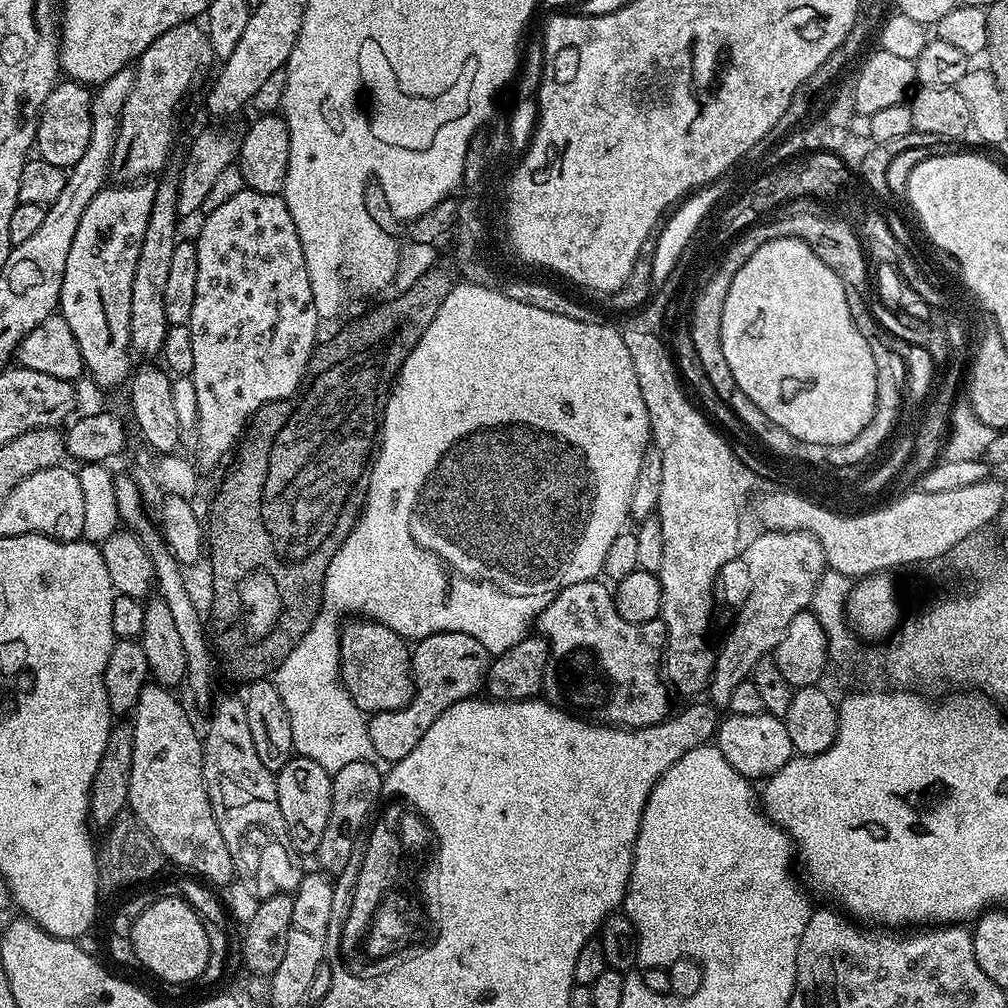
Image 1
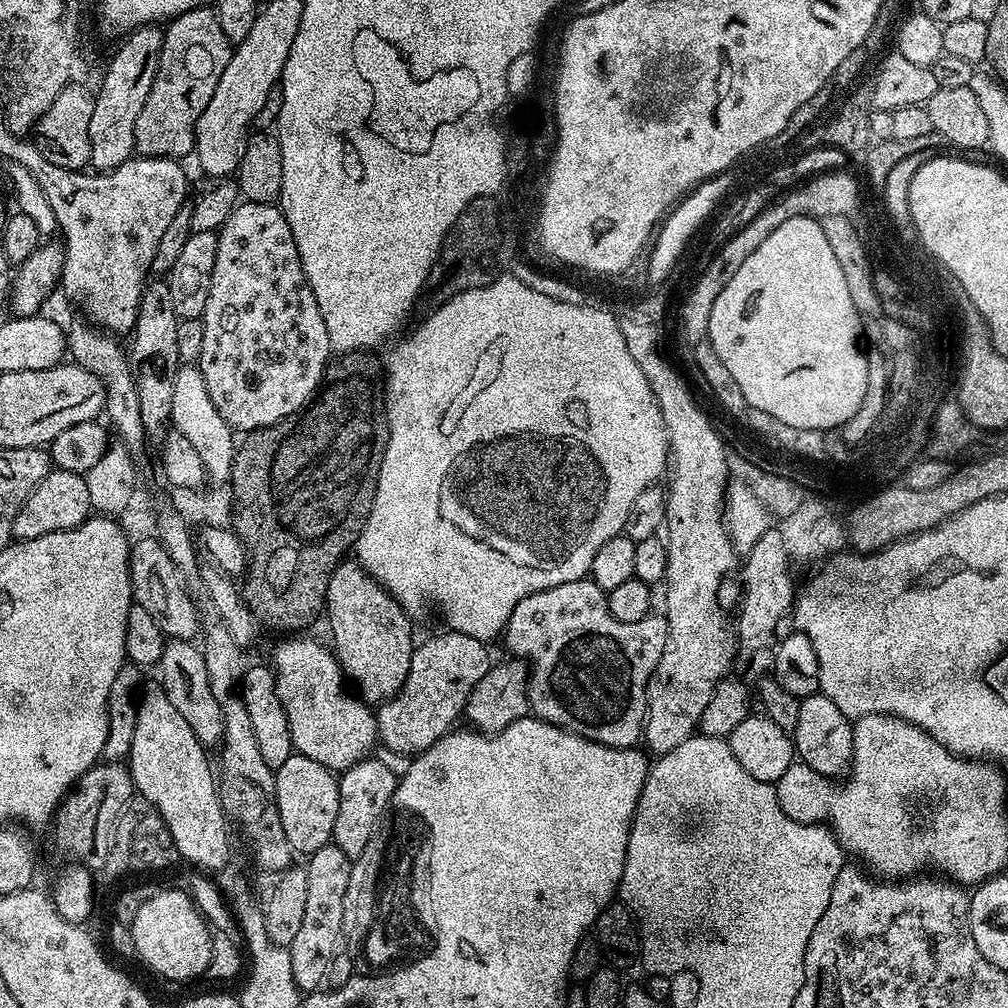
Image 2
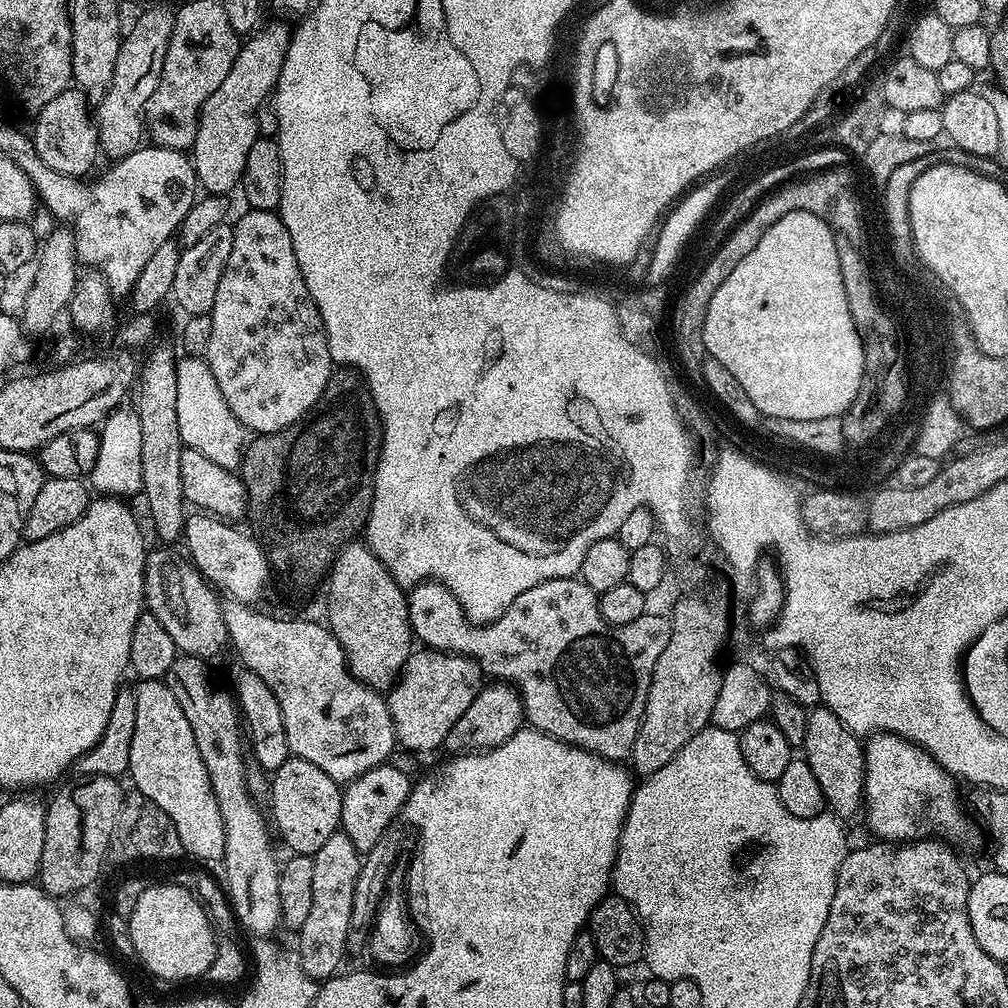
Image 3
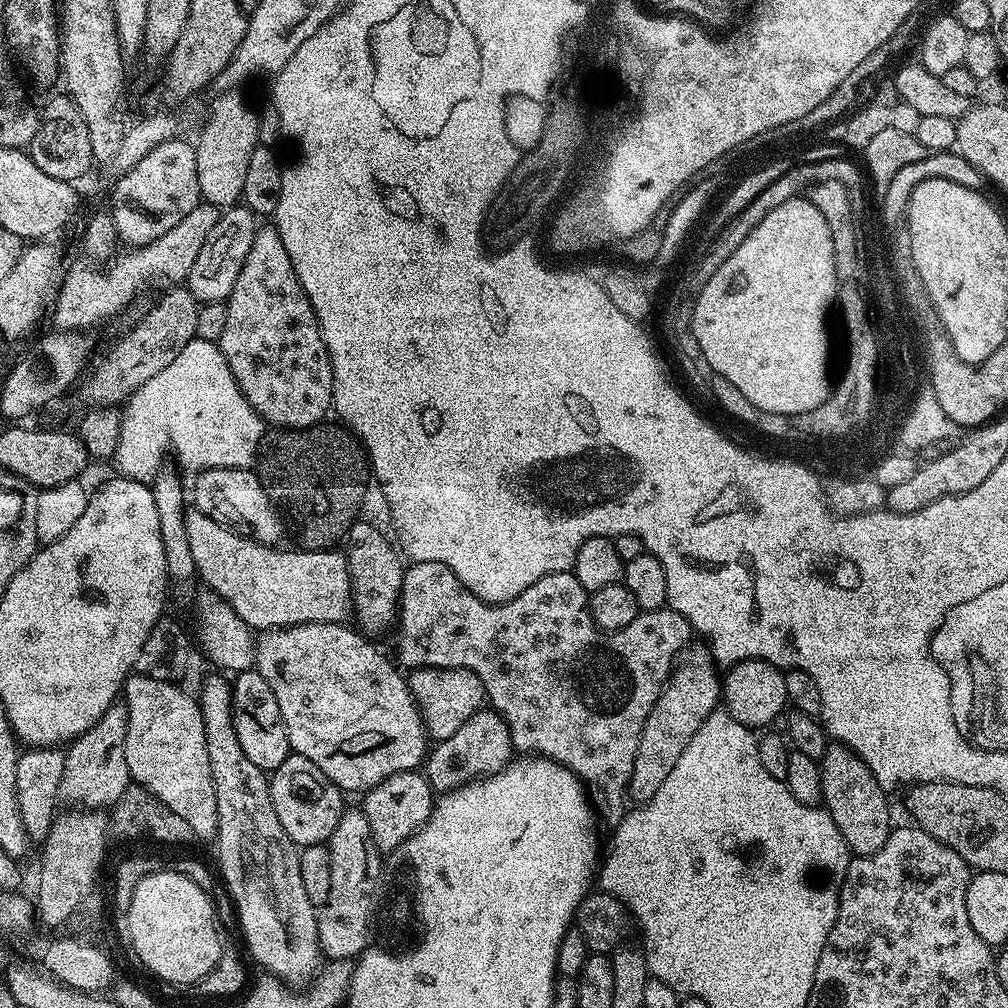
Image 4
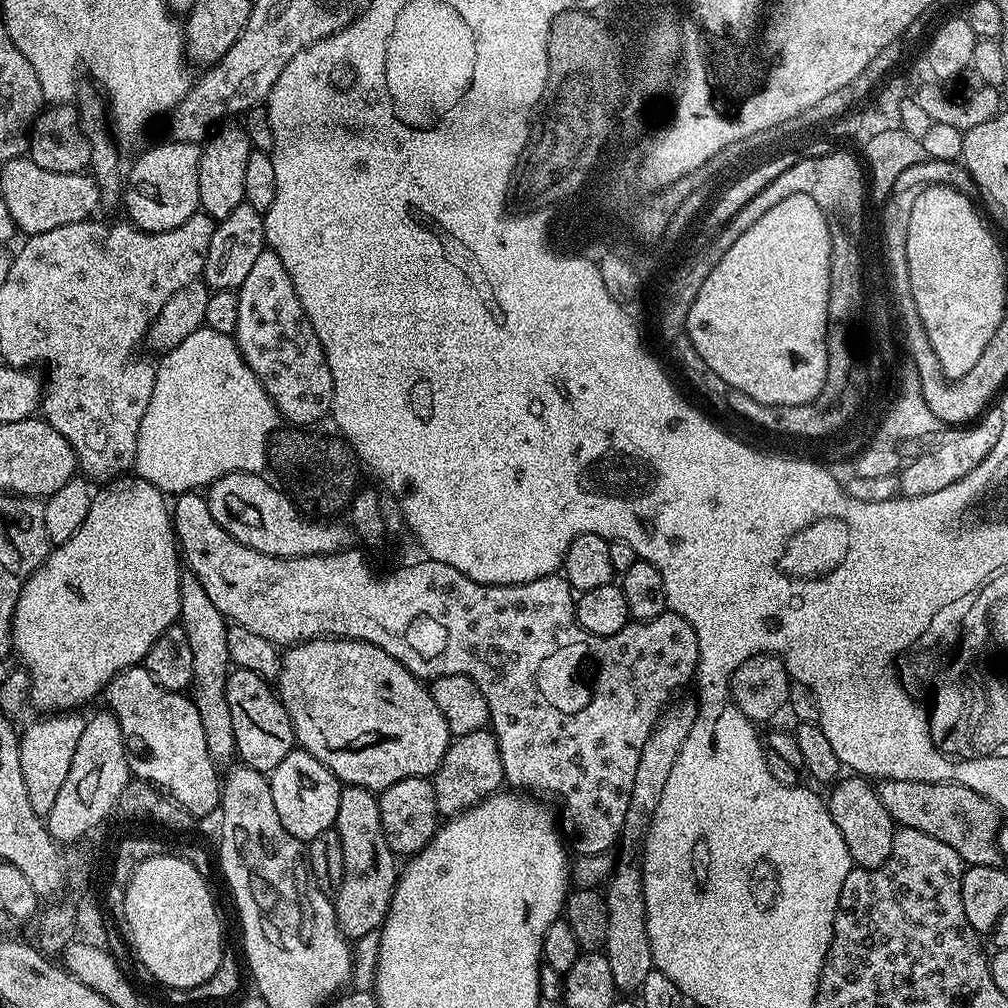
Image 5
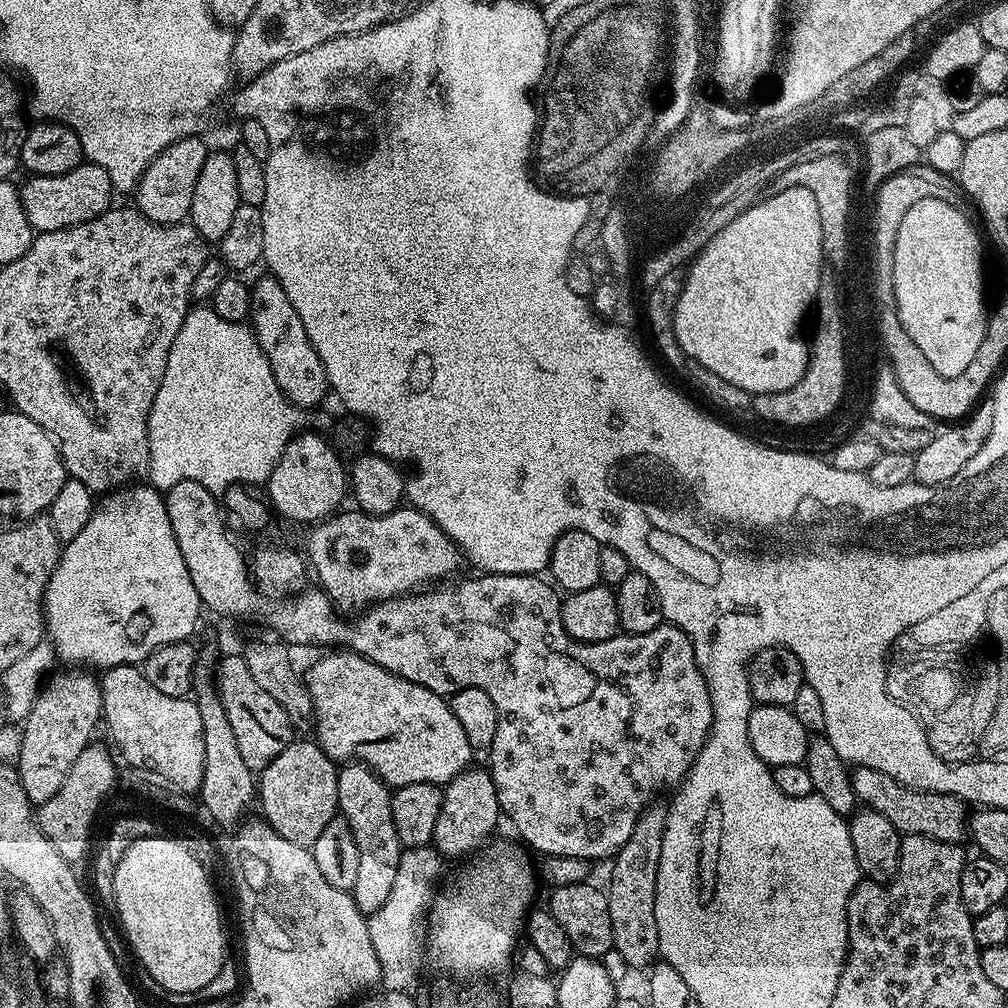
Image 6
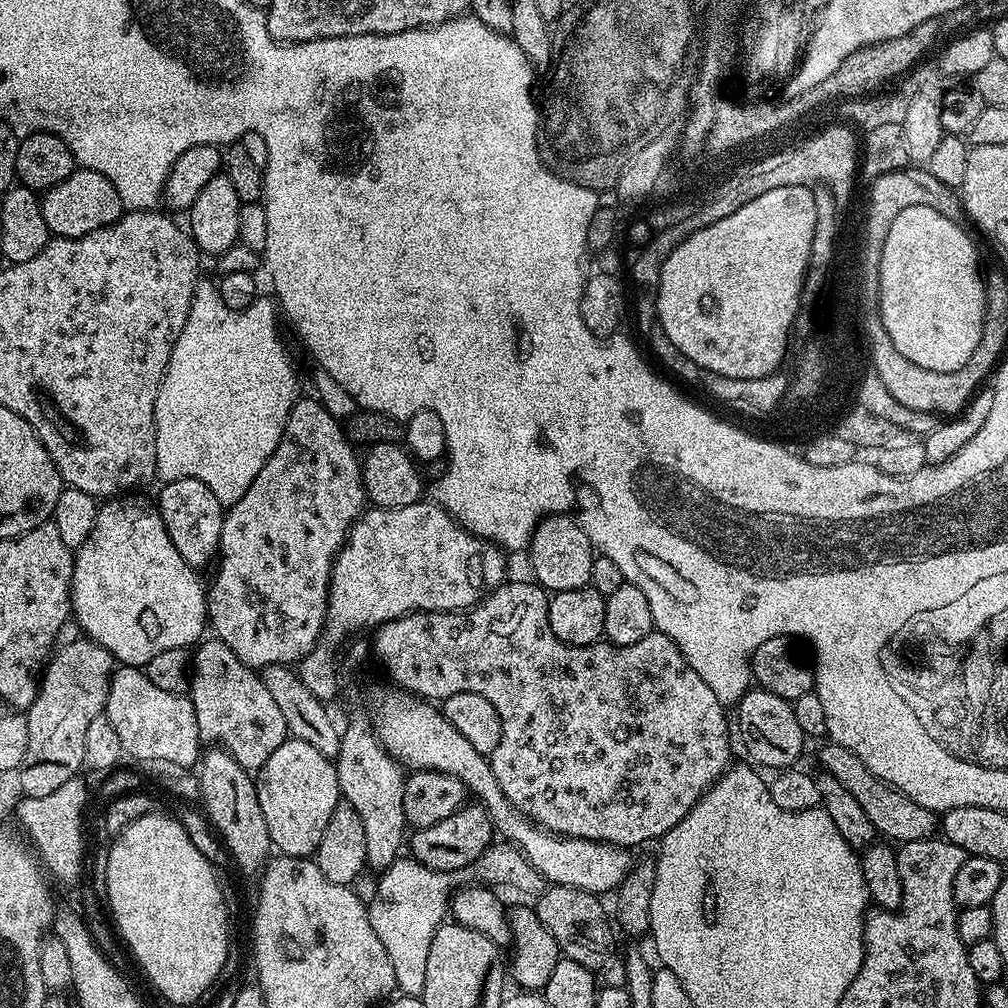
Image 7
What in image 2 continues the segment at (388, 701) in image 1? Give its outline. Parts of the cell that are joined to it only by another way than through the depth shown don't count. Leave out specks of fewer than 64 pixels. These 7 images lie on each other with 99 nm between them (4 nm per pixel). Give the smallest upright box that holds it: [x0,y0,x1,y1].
[327,558,414,706]

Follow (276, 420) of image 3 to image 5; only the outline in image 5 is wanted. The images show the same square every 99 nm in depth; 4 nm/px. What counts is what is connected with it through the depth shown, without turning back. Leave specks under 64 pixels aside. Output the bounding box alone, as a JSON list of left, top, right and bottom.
[234,250,332,426]

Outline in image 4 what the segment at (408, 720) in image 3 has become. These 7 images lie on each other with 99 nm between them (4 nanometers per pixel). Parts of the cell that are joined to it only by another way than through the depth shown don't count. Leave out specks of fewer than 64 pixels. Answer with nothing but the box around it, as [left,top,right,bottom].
[407,668,486,742]

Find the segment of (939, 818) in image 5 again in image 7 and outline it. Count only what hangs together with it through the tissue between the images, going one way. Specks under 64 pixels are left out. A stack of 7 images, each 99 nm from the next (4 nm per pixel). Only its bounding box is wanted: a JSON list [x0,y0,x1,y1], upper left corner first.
[820,742,937,842]

